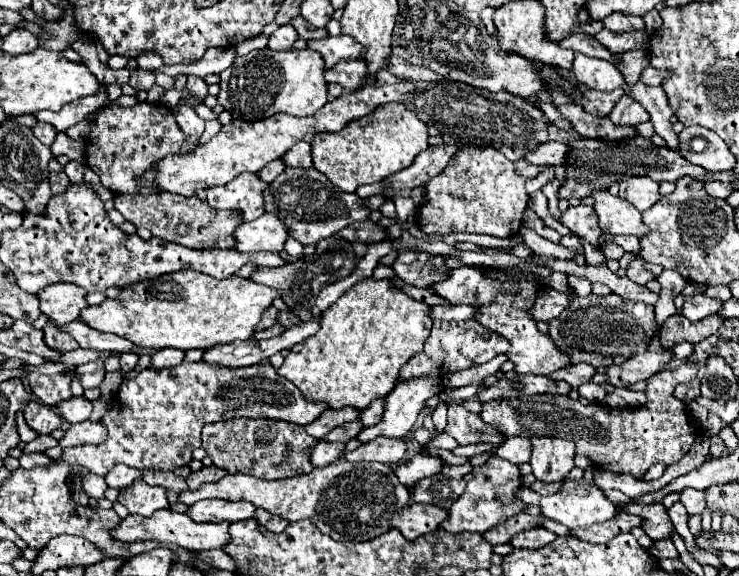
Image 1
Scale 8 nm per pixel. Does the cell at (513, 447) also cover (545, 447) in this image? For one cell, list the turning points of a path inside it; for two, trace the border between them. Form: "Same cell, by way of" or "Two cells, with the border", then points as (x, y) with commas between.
Two cells, with the border (529, 437), (530, 442), (532, 443), (532, 453), (529, 463)

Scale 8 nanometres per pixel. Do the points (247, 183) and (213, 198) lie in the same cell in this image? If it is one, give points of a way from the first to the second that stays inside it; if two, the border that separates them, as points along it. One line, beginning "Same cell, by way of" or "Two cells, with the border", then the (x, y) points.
Same cell, by way of (233, 196), (211, 194)

